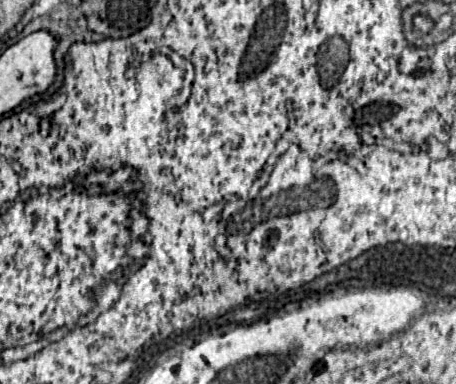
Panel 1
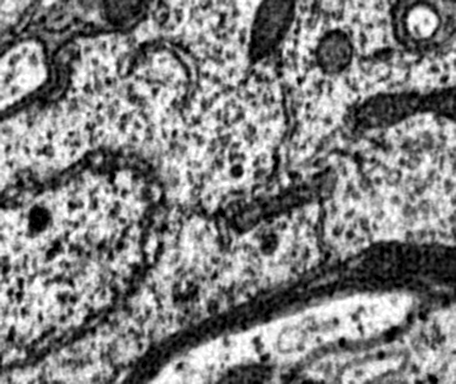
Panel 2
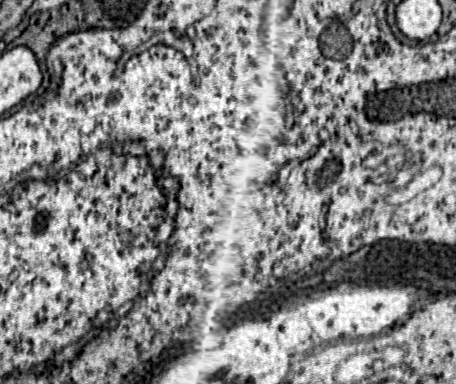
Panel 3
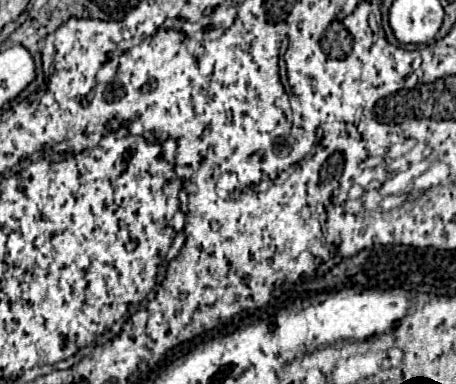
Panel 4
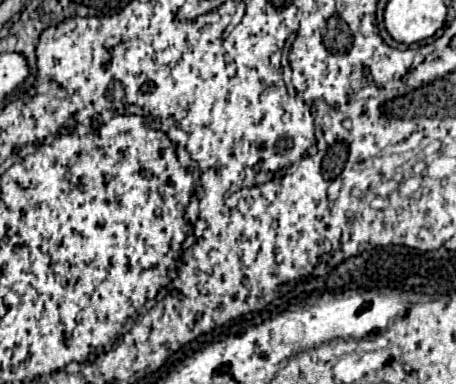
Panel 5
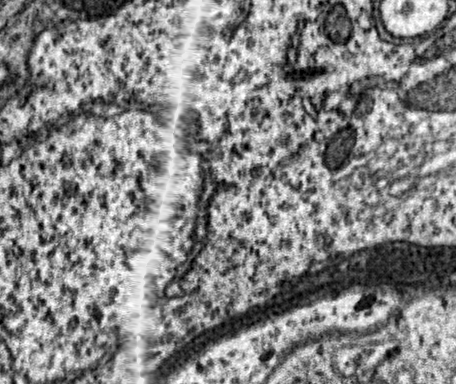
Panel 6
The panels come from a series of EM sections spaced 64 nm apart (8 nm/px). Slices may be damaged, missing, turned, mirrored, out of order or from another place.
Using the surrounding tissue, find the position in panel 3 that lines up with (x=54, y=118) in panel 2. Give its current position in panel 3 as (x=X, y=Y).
(x=53, y=122)

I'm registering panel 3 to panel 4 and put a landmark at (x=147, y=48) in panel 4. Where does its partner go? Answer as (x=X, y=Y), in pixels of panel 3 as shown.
(x=146, y=52)

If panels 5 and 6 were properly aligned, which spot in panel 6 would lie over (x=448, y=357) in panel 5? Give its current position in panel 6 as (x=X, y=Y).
(x=449, y=352)

